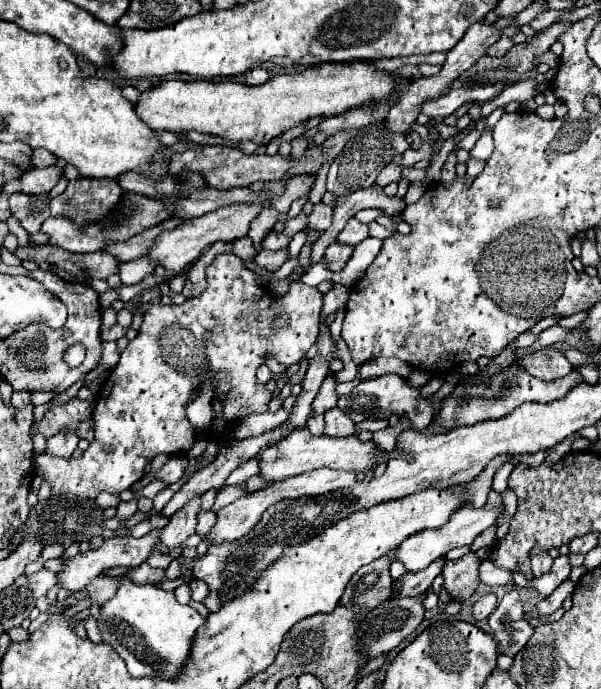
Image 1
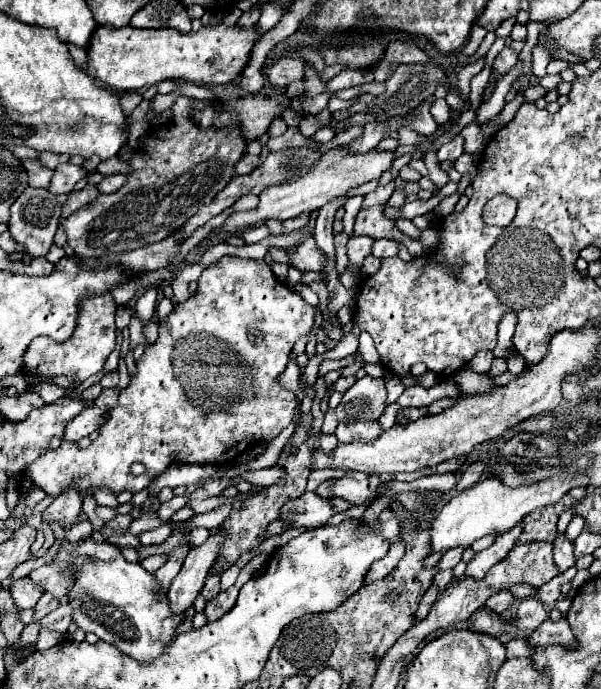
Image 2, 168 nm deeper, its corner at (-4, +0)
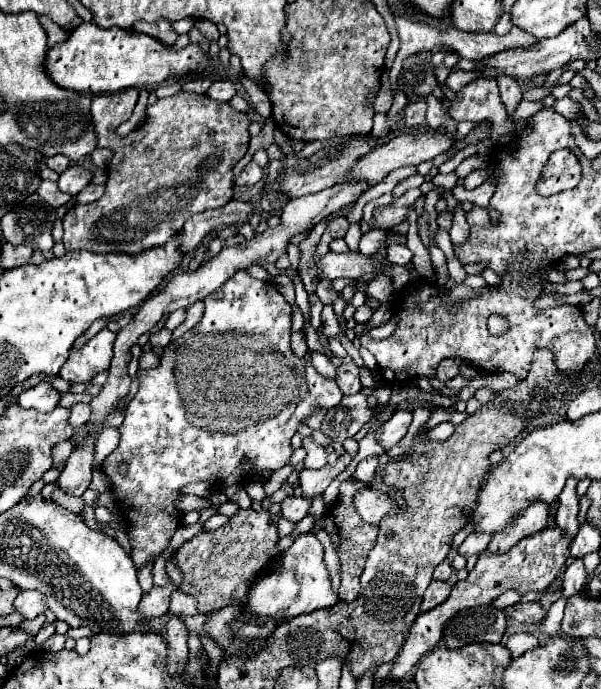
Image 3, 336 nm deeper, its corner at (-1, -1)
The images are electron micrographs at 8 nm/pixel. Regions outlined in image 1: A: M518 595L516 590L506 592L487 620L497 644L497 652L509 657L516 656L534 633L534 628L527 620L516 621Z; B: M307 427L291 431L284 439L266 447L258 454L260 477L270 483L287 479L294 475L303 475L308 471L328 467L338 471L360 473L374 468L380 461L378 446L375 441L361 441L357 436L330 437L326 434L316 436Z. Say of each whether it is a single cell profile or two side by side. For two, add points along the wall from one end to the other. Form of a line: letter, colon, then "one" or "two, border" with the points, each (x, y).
A: one
B: one

